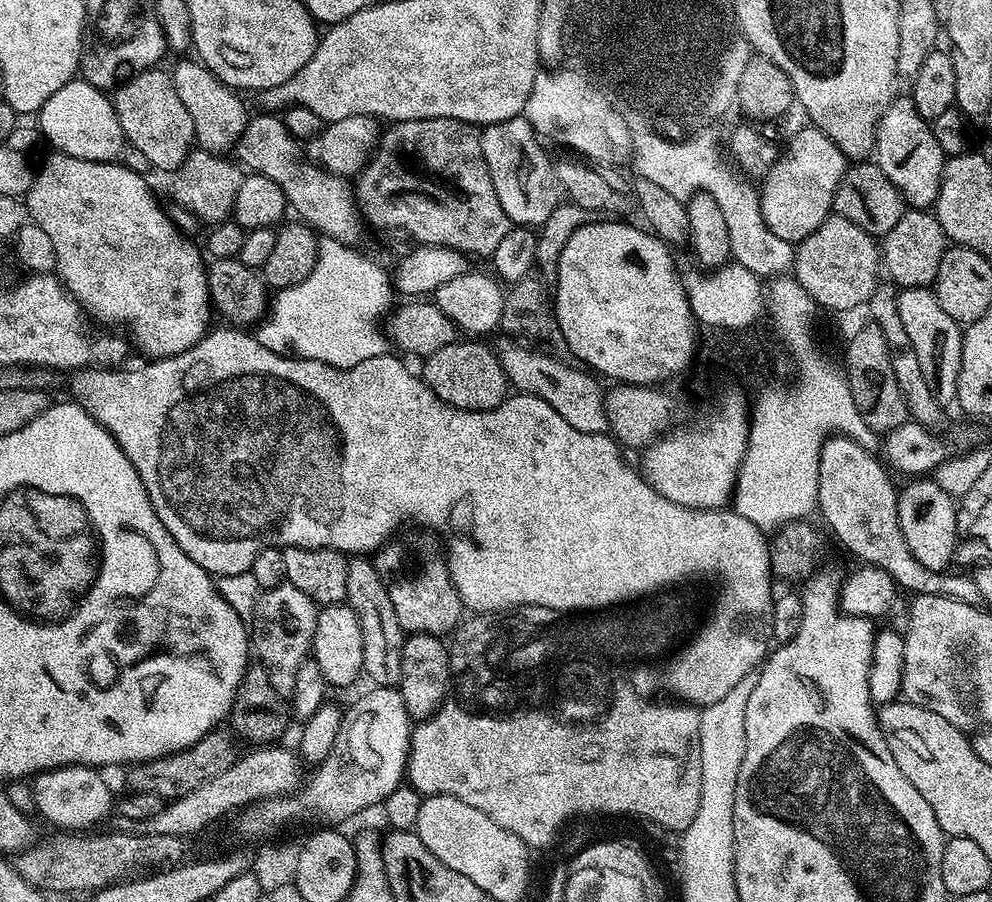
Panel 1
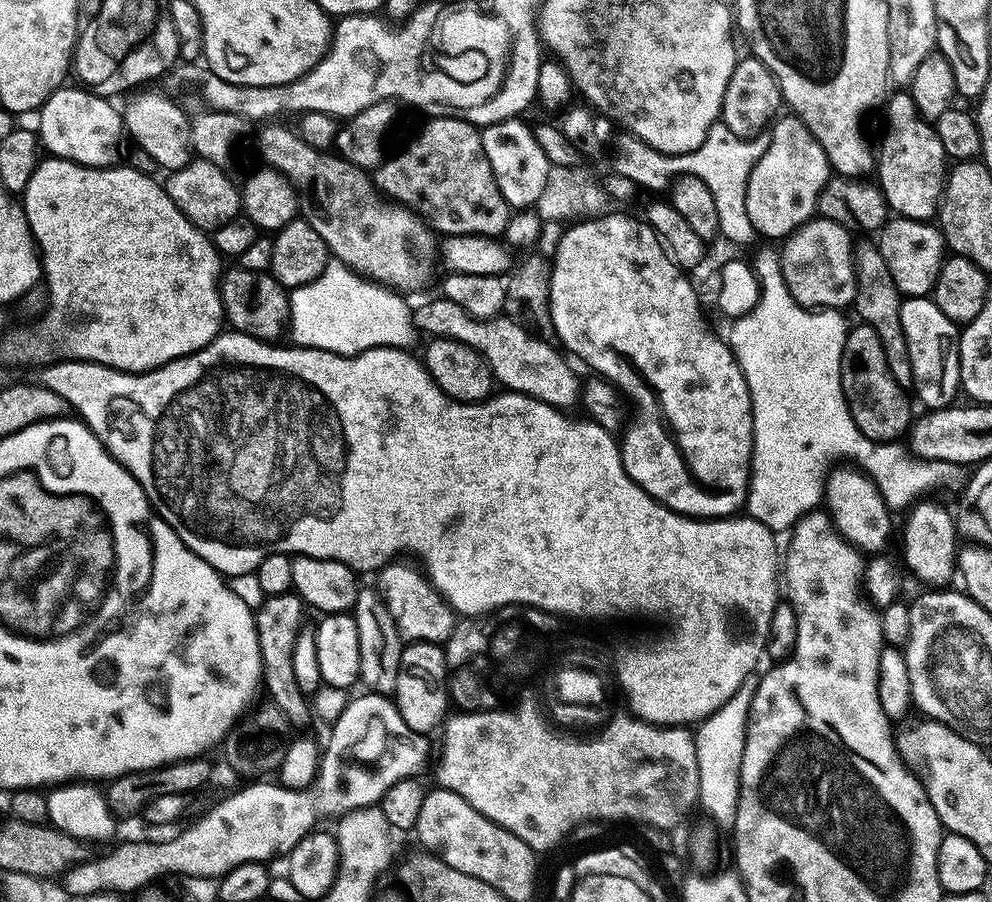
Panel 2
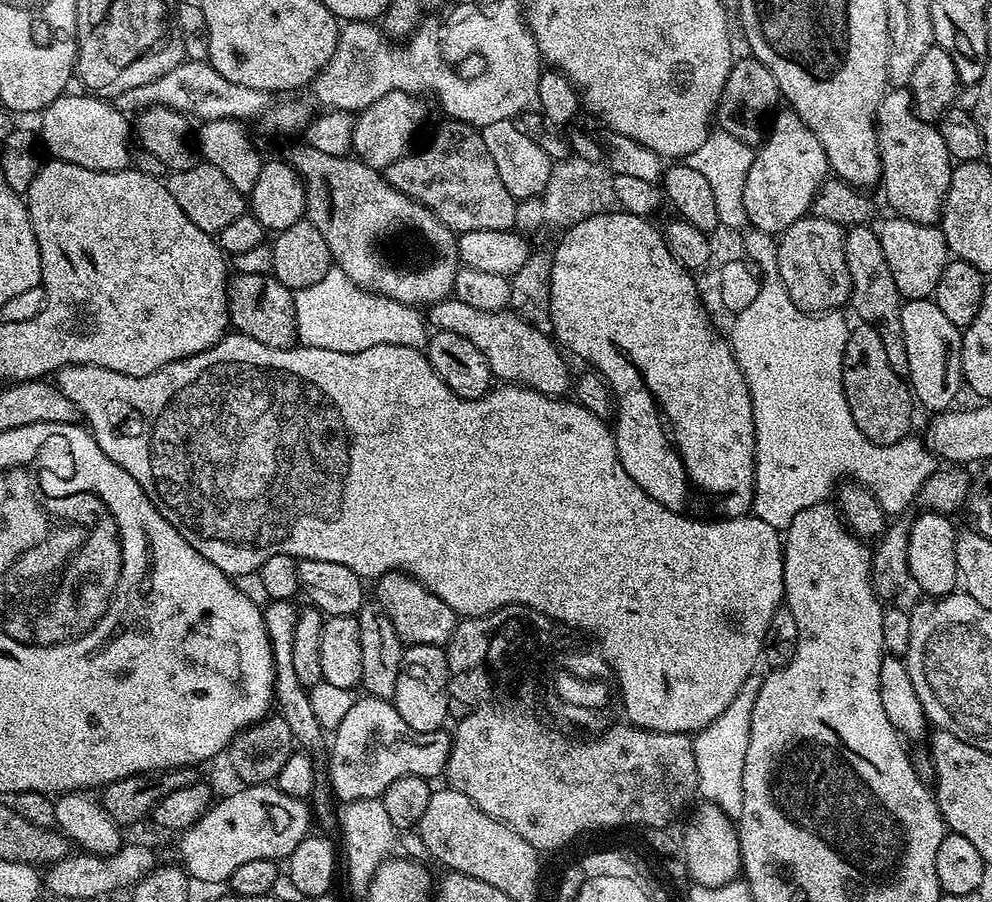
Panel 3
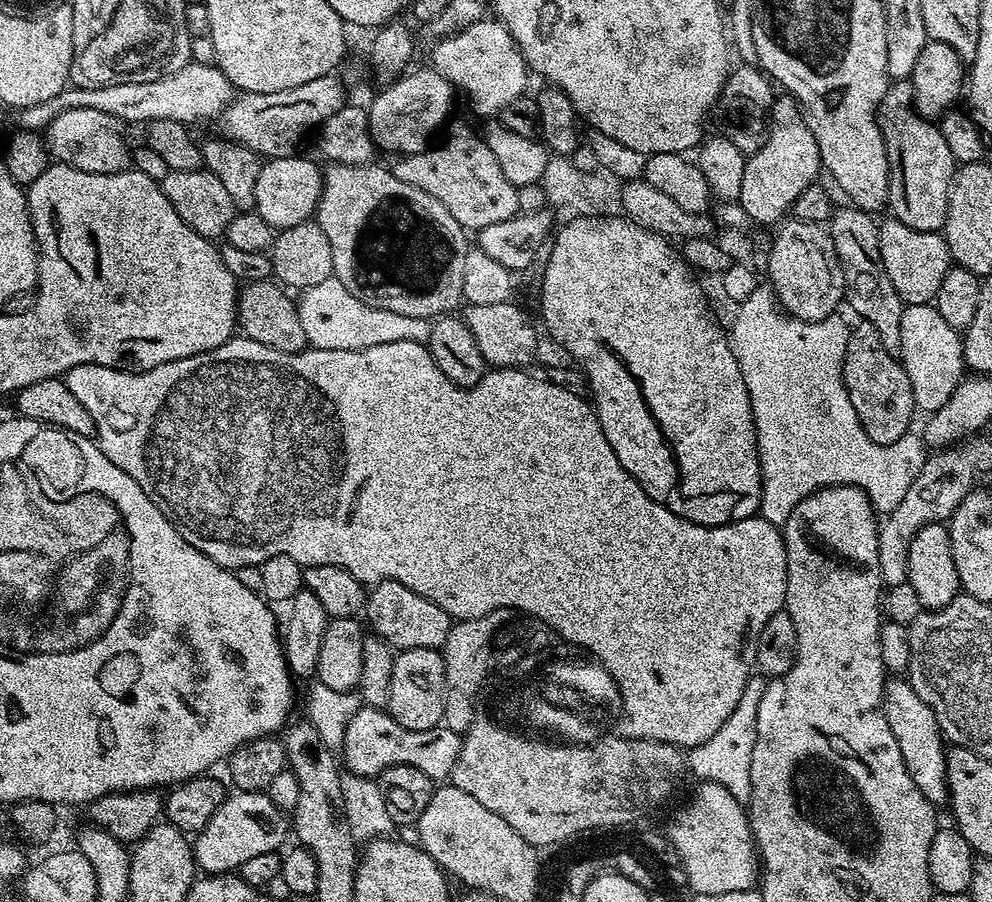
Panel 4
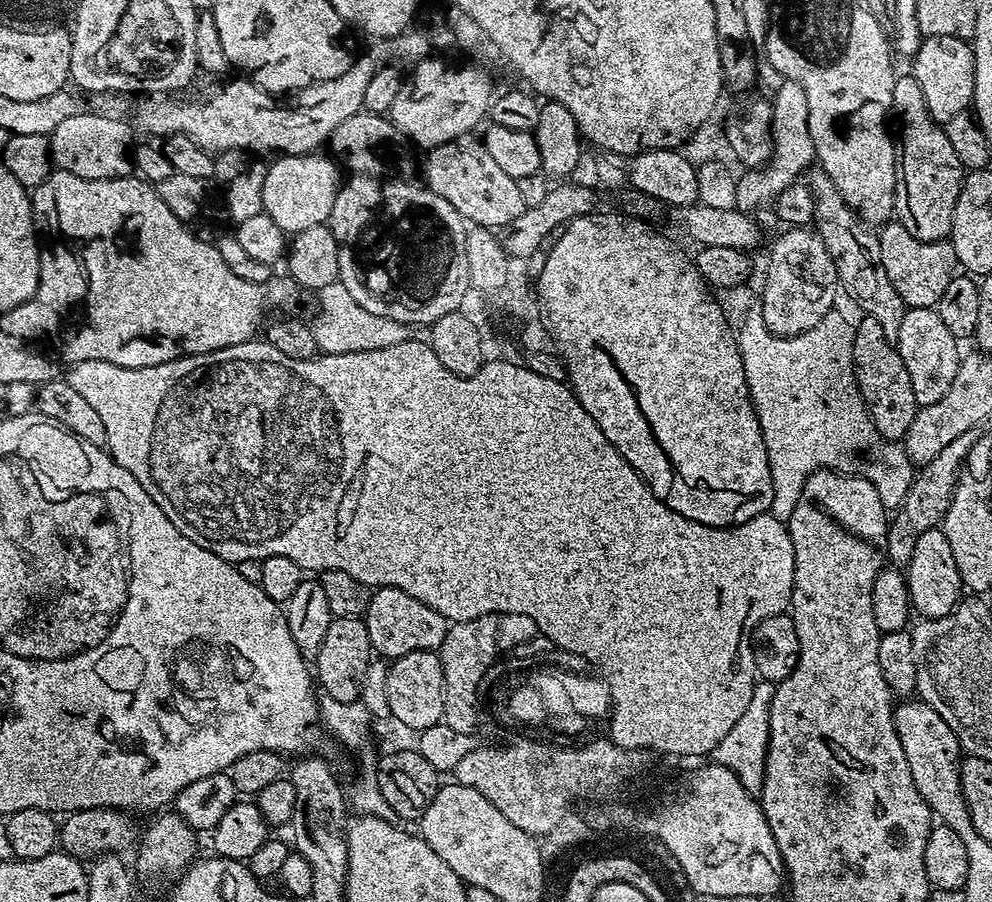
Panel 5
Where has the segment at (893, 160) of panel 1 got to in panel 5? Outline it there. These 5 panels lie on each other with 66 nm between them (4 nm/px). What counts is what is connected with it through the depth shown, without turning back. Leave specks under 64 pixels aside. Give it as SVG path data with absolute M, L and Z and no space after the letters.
M911 74L896 76L890 112L904 123L900 140L898 136L898 180L902 185L902 198L896 201L895 219L922 242L948 240L952 234L954 202L958 202L966 170L958 162L958 154L954 154L943 127L930 118L922 90Z

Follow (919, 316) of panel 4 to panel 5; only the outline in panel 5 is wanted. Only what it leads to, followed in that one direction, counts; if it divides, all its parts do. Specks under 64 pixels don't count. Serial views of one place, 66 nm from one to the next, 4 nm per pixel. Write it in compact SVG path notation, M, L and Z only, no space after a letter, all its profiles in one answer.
M908 308L902 318L902 326L898 326L898 338L894 343L900 351L902 362L906 362L917 405L938 402L938 398L942 398L942 394L954 386L962 359L961 345L956 336L946 330L942 316L936 313L935 308Z

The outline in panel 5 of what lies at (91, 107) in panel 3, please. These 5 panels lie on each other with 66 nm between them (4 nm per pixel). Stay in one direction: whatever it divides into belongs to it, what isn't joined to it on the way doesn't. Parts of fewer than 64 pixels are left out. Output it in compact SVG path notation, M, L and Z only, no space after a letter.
M89 110L66 118L54 126L48 137L53 165L61 172L78 174L87 180L105 180L133 175L131 151L134 147L132 128L116 116L103 116L100 110Z

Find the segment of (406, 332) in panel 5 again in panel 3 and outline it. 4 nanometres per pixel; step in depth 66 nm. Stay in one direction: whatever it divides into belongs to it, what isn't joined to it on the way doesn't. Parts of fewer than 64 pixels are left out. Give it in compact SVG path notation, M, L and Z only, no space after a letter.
M333 270L326 274L326 278L322 278L322 282L314 282L314 286L306 286L305 288L299 289L295 293L296 300L296 314L297 314L297 334L298 340L301 345L307 346L309 348L325 348L326 350L338 350L339 352L361 352L362 350L370 350L370 346L378 346L385 339L384 332L388 332L386 336L386 343L390 346L410 346L411 348L423 349L426 344L425 337L422 335L420 337L420 324L416 320L412 320L408 324L408 333L405 334L402 329L400 329L400 312L404 312L406 306L402 302L397 300L391 300L385 296L377 296L374 292L366 292L364 289L360 288L355 282L350 278L346 278L344 273L339 270Z

